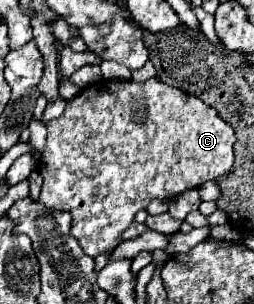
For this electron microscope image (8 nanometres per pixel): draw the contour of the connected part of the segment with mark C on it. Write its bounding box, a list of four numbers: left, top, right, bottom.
[39,78,233,258]

